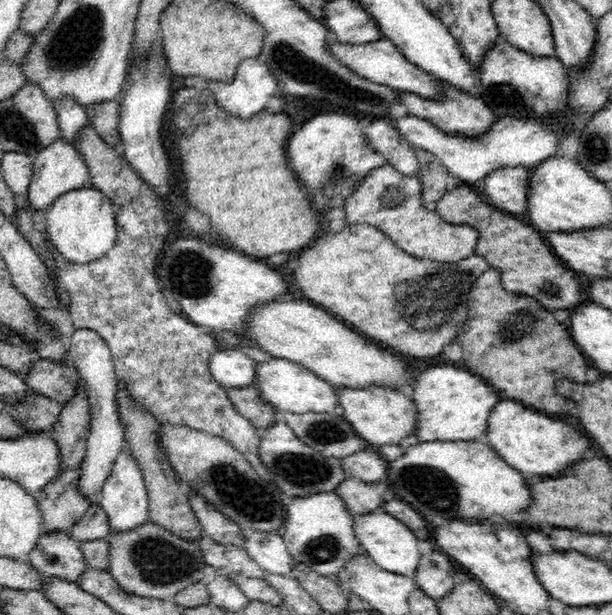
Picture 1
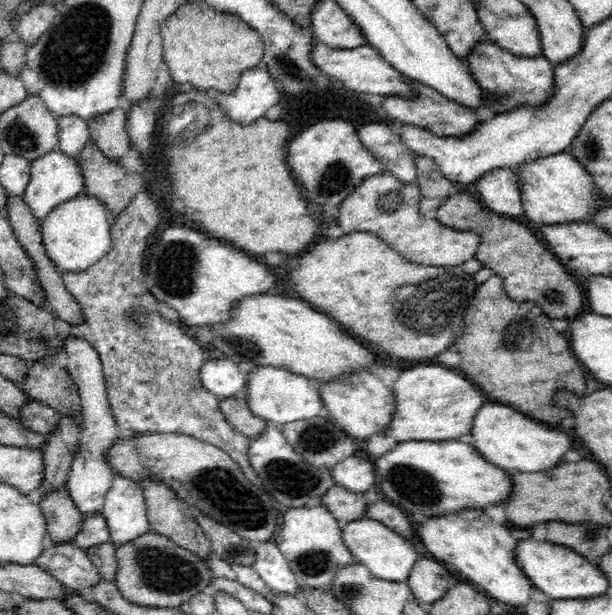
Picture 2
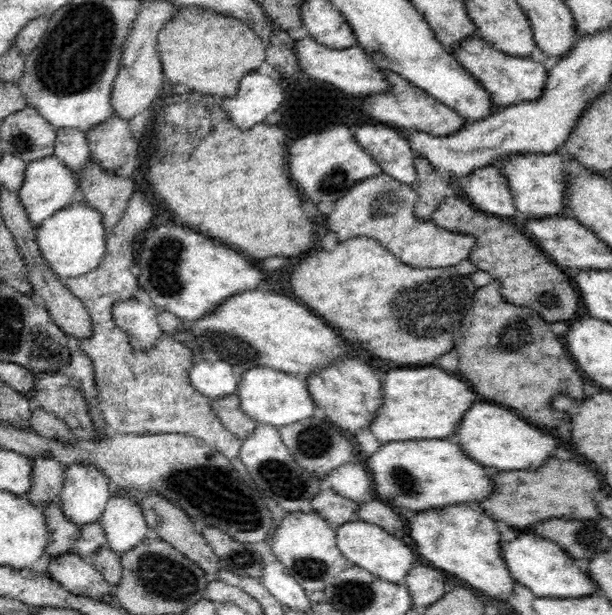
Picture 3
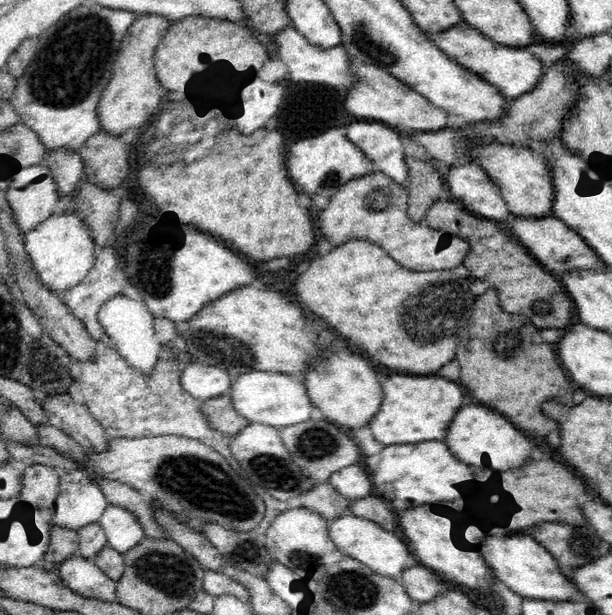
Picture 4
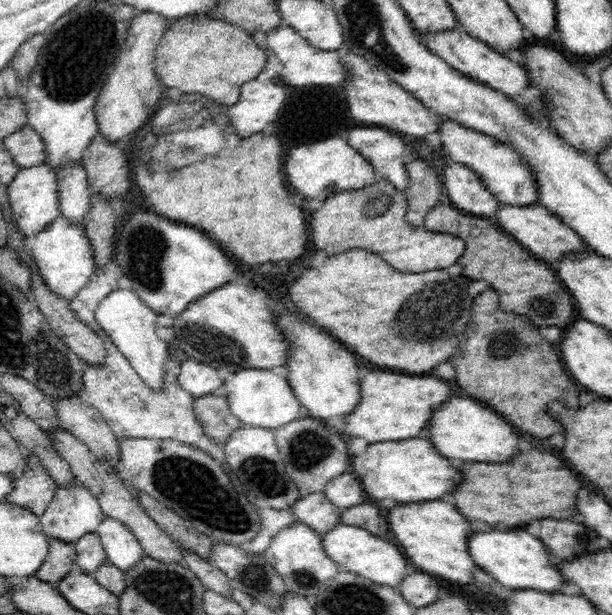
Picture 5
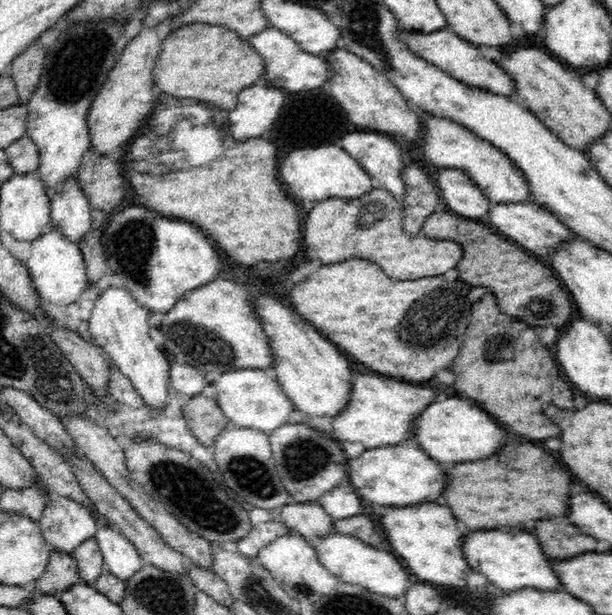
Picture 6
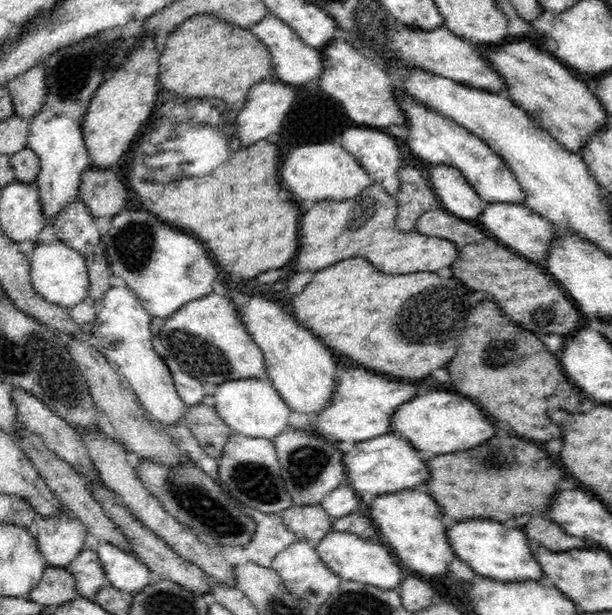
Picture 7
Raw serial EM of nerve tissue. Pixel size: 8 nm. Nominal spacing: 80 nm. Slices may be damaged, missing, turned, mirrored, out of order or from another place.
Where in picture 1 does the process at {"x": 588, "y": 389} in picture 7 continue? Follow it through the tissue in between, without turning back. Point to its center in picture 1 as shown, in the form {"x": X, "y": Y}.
{"x": 610, "y": 344}

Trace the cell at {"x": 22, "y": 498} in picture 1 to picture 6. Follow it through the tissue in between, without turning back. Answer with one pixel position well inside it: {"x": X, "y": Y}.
{"x": 7, "y": 547}

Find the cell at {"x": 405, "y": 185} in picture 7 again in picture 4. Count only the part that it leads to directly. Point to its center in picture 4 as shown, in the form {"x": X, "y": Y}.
{"x": 426, "y": 184}

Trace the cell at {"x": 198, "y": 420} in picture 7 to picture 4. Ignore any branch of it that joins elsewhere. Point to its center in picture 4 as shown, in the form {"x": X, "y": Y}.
{"x": 220, "y": 410}

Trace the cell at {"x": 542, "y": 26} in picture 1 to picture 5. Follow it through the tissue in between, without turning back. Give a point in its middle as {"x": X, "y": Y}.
{"x": 483, "y": 12}

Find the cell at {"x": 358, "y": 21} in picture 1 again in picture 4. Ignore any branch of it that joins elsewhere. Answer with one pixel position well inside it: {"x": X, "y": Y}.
{"x": 312, "y": 17}

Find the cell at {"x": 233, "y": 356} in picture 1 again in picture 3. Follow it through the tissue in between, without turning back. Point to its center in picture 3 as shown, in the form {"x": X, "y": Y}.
{"x": 215, "y": 378}

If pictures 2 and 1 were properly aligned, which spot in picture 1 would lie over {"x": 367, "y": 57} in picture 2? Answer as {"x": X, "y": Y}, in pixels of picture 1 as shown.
{"x": 372, "y": 51}

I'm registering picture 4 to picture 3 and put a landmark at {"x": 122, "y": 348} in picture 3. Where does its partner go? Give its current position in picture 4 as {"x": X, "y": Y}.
{"x": 119, "y": 355}

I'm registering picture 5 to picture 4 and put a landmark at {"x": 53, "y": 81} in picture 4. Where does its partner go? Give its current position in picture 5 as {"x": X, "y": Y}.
{"x": 60, "y": 71}

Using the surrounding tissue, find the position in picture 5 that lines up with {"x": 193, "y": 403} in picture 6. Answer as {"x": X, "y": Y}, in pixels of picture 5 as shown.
{"x": 197, "y": 402}

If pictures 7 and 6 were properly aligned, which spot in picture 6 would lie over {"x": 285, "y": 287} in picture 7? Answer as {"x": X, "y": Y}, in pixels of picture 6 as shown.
{"x": 286, "y": 280}

